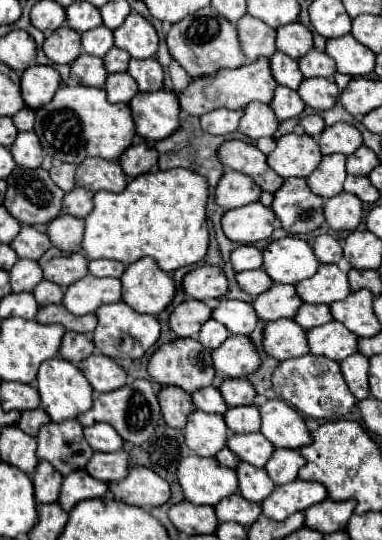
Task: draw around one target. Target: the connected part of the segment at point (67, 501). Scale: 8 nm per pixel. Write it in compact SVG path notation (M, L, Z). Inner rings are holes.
M75 471L63 479L59 503L63 505L65 511L71 511L75 507L75 503L79 503L83 499L103 497L105 491L107 491L107 483L93 479L87 471Z

